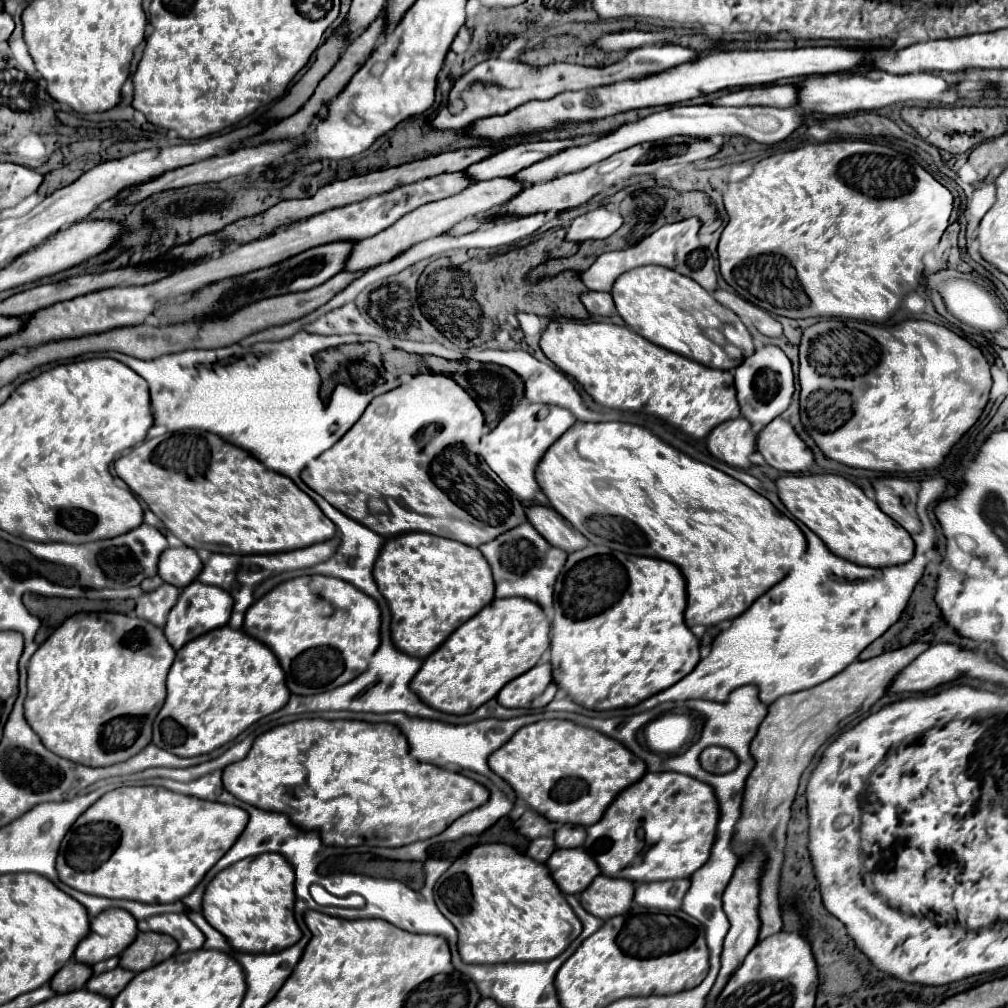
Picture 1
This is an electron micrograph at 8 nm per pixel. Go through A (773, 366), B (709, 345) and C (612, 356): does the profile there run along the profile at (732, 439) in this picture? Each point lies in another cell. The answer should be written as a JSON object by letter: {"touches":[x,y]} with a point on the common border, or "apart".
{"A":{"touches":[748,421]},"B":"apart","C":{"touches":[719,424]}}

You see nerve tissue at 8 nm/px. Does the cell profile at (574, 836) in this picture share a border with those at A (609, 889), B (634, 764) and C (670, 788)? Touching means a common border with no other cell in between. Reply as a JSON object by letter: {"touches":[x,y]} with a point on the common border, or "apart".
{"A":"apart","B":{"touches":[573,824]},"C":{"touches":[585,838]}}

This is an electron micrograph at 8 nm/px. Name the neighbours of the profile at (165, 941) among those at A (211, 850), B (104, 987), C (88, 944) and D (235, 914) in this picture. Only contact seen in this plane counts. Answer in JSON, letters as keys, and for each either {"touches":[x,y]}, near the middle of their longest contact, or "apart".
{"A":"apart","B":{"touches":[127,969]},"C":{"touches":[129,944]},"D":"apart"}

